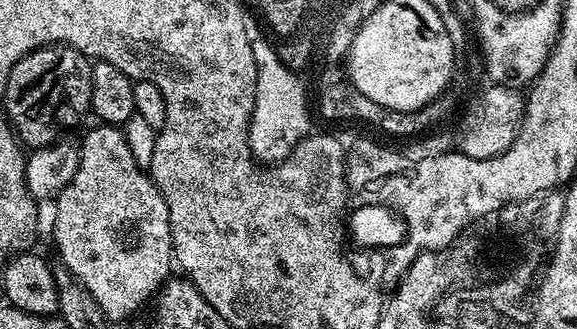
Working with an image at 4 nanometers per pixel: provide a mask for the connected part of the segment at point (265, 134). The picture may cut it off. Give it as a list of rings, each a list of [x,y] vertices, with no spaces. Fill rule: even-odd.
[[[248,34],[252,44],[252,56],[258,65],[258,79],[254,93],[254,114],[250,118],[250,152],[262,164],[277,164],[291,154],[296,144],[307,135],[306,112],[303,110],[302,90],[298,82],[279,66],[272,53],[273,48],[262,44],[262,34]]]

